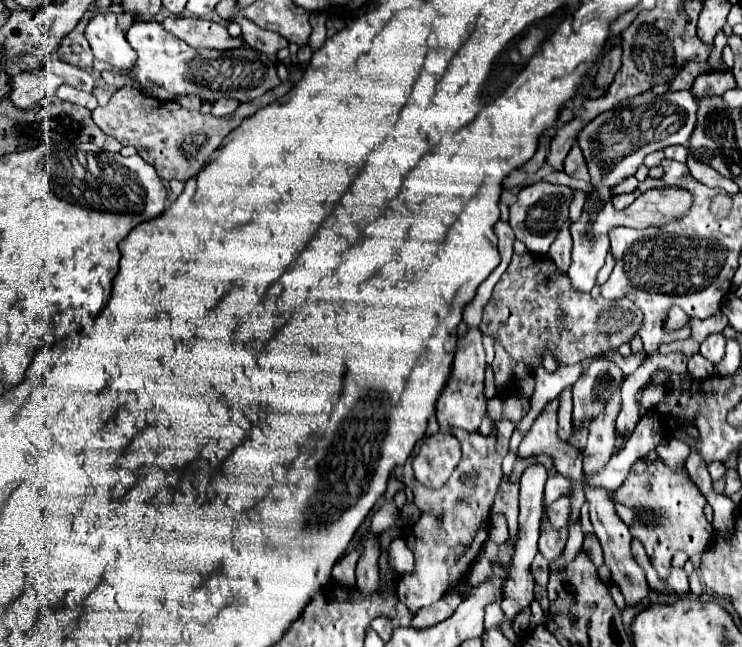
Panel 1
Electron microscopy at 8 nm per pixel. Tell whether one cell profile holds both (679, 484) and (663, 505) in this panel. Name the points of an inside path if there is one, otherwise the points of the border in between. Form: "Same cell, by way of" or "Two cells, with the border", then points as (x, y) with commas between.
Same cell, by way of (674, 497)

